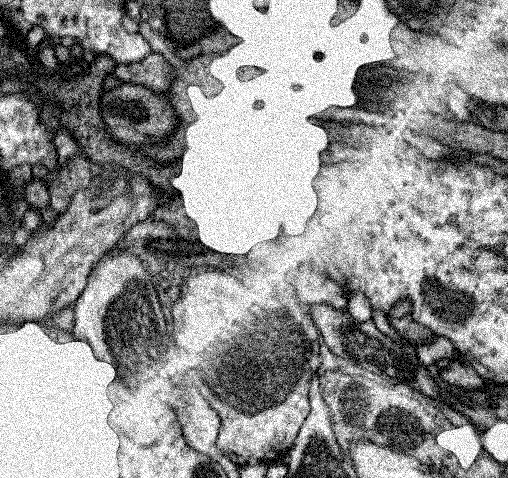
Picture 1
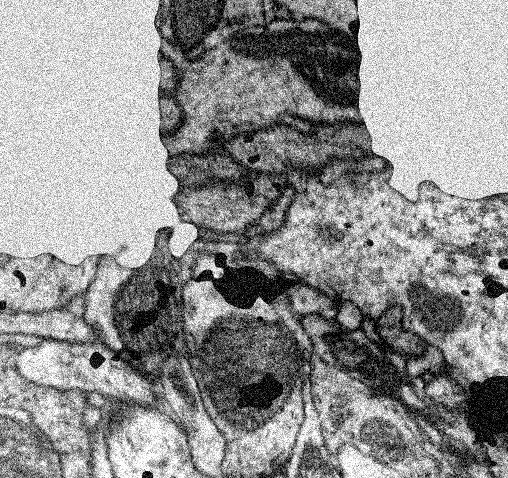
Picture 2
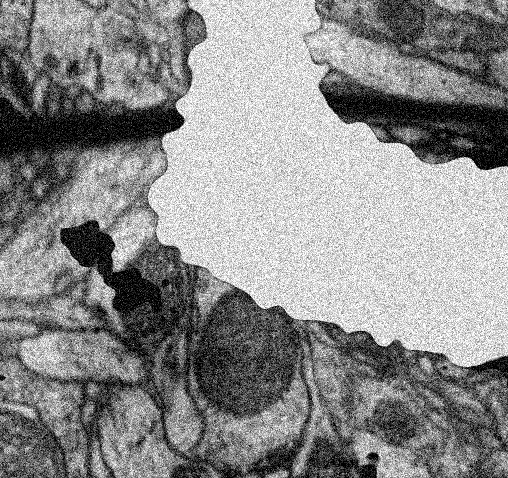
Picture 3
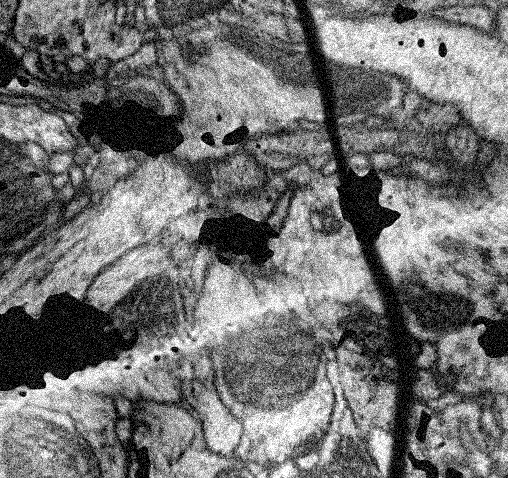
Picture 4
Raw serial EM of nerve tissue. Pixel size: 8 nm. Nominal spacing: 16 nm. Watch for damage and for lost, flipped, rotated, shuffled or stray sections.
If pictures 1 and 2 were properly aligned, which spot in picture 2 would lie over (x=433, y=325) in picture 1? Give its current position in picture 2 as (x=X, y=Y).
(x=422, y=333)

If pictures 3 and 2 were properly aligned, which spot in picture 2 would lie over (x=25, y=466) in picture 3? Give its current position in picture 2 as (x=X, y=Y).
(x=18, y=466)

